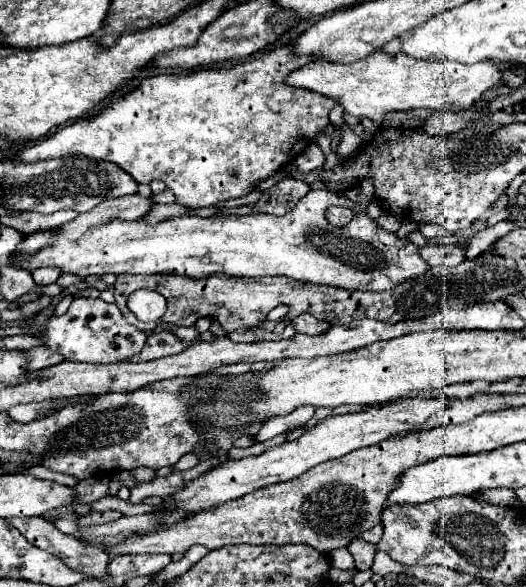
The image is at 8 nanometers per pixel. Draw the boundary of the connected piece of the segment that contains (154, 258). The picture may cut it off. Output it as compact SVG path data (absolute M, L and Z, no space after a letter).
M321 189L309 191L287 215L245 215L245 217L173 217L157 225L149 225L145 221L111 221L105 225L91 227L81 241L67 241L61 233L53 235L53 243L27 261L21 261L21 269L35 271L39 267L59 267L63 273L75 273L79 277L87 275L107 275L107 273L177 273L187 277L209 277L215 273L231 275L231 277L289 277L303 283L317 283L341 289L359 289L359 291L387 291L405 279L413 279L429 271L429 263L421 259L419 249L407 239L397 239L393 233L383 231L367 213L361 213L345 227L331 227L325 219L325 211L329 205L353 207L353 203L345 197L337 197L335 193Z

